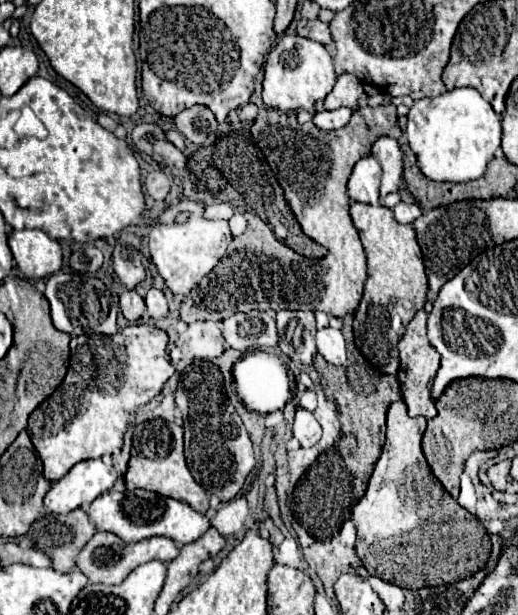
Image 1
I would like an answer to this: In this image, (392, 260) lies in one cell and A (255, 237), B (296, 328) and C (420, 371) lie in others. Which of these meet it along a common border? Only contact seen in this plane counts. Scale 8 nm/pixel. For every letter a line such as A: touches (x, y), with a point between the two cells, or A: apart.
A: touches (366, 262)
B: apart
C: touches (403, 336)

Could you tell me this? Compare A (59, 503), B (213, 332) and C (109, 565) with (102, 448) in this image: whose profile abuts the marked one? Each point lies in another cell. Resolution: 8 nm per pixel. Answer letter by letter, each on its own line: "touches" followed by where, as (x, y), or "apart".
A: touches (68, 470)
B: touches (170, 362)
C: apart

